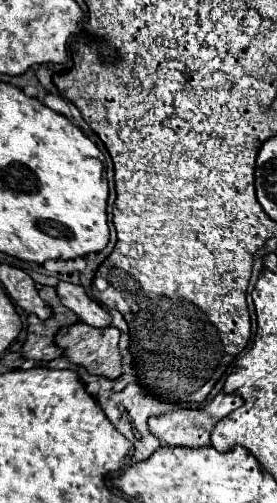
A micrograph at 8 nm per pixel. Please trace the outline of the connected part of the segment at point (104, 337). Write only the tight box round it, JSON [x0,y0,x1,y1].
[55,321,123,379]

